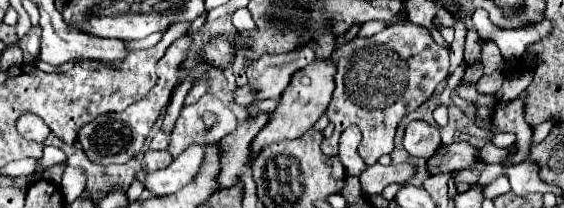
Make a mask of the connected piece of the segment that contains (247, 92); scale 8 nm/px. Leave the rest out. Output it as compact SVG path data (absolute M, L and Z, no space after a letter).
M304 45L286 55L264 55L248 65L248 83L234 89L234 103L252 107L264 99L280 99L294 71L316 59L314 45Z

